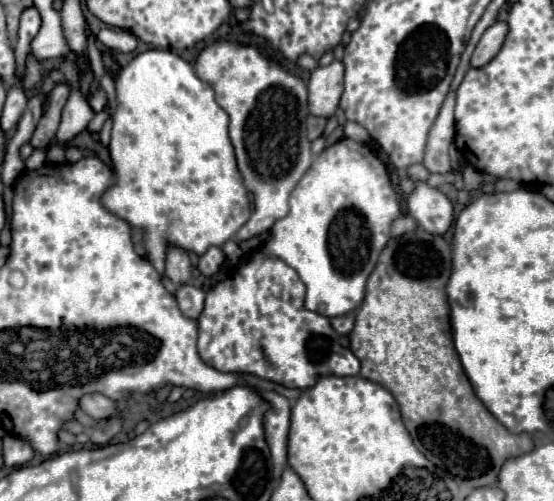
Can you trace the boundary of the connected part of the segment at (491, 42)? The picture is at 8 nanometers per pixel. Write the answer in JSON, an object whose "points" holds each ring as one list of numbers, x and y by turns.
{"points":[[496,21,492,27,488,27,476,45,476,51,470,59,472,67,484,67,504,45,508,35,508,23,506,21]]}

